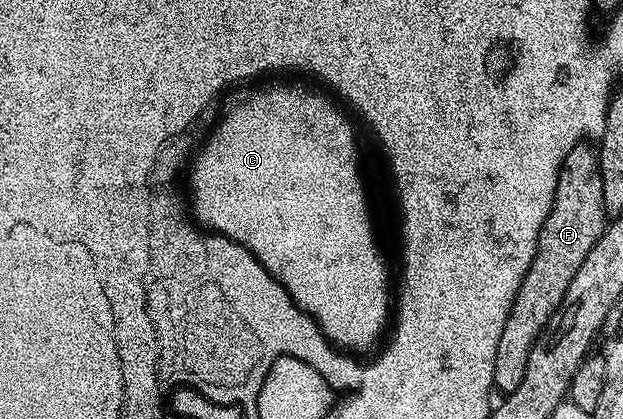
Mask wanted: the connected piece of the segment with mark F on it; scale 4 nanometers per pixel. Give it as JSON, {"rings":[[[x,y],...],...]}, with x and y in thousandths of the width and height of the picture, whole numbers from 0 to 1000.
{"rings":[[[929,344],[902,387],[889,484],[880,506],[880,525],[873,525],[873,544],[867,544],[860,611],[835,678],[835,697],[828,697],[809,792],[803,792],[803,821],[796,821],[795,924],[822,926],[841,907],[841,878],[848,878],[848,840],[854,840],[854,821],[860,821],[899,716],[905,716],[905,697],[912,697],[918,659],[925,659],[931,630],[937,630],[937,611],[950,601],[974,537],[958,356],[947,344]]]}

